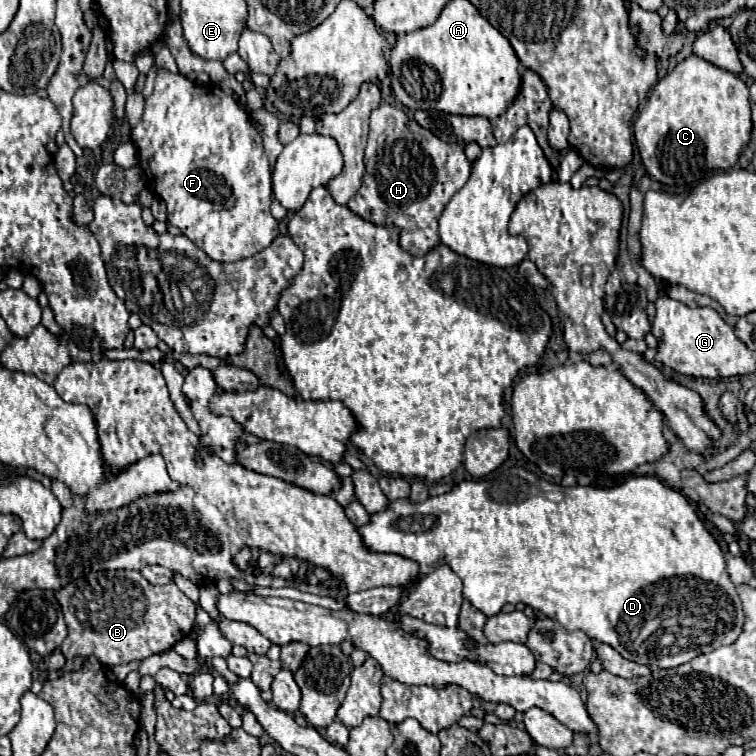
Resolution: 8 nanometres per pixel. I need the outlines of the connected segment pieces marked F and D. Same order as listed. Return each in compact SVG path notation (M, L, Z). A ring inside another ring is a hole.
M158 69L154 83L154 93L130 137L138 147L148 189L168 207L168 225L176 225L220 263L260 253L278 235L278 221L270 215L268 157L250 113L212 83L196 85L166 69Z
M511 467L503 474L503 481L490 479L490 481L462 481L452 491L444 495L430 497L426 503L410 503L404 501L392 501L390 507L382 513L374 513L370 517L368 525L358 527L366 547L370 551L378 553L398 553L402 557L408 557L420 565L420 577L434 571L440 563L450 563L452 571L462 579L464 583L464 599L468 599L474 607L478 607L486 617L496 615L506 603L524 603L532 609L542 611L546 617L558 619L558 623L566 631L584 631L590 639L598 643L608 643L614 647L624 659L642 663L642 665L656 665L656 667L678 667L682 663L692 661L694 657L708 653L712 649L718 649L722 645L730 645L738 639L744 625L744 611L740 597L736 593L736 585L730 581L726 573L726 559L718 545L718 541L710 535L710 531L704 527L700 517L696 515L694 507L688 503L688 499L668 487L664 481L652 475L632 475L622 485L610 487L610 489L596 489L596 487L562 487L556 483L548 483L544 479L538 479L534 473L526 471L522 467Z

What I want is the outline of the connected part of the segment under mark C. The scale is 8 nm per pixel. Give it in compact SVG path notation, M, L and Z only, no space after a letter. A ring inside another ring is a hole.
M696 55L678 63L656 83L648 105L634 123L636 145L650 179L668 187L690 187L704 181L714 169L734 167L750 141L750 131L746 83Z

